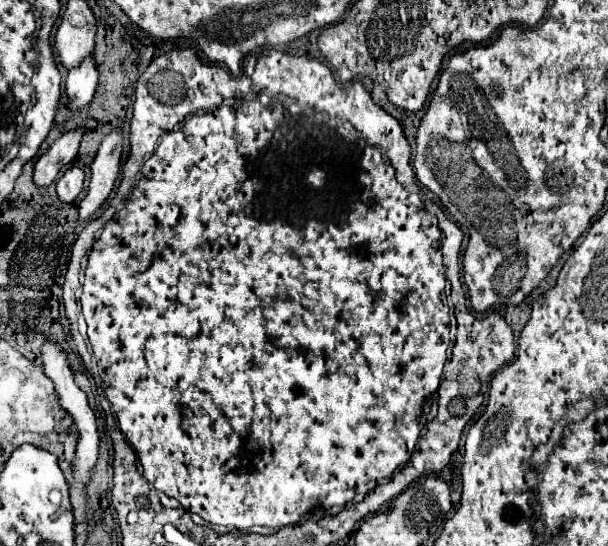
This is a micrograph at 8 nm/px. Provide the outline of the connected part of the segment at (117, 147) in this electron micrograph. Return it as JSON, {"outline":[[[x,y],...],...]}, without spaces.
{"outline":[[[119,126],[103,138],[97,156],[91,162],[91,182],[87,196],[79,204],[79,220],[85,220],[95,210],[99,210],[101,204],[111,194],[121,170],[121,156],[123,156],[123,128]]]}

